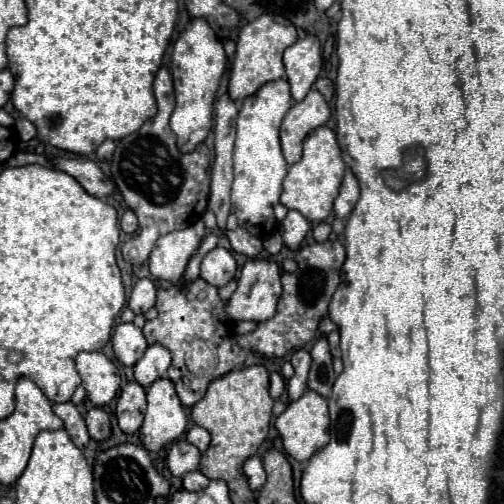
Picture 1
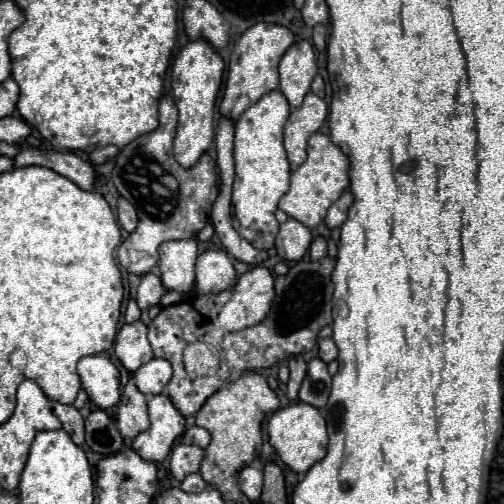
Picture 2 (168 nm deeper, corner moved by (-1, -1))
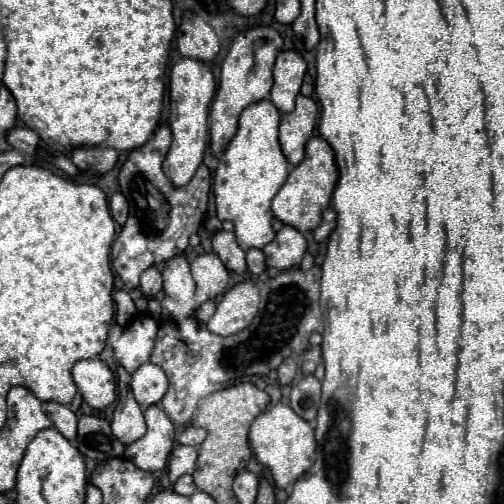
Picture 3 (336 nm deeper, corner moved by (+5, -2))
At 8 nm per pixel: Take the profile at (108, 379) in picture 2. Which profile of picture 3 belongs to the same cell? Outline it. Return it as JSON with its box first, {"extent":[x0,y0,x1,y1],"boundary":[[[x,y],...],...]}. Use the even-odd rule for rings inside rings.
{"extent":[73,358,117,410],"boundary":[[[99,358],[79,360],[73,366],[73,380],[83,400],[95,410],[103,410],[117,398],[115,375]]]}

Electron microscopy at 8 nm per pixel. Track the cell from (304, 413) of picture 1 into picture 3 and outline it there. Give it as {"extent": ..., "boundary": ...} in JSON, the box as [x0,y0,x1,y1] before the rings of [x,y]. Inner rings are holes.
{"extent":[249,404,315,488],"boundary":[[[275,404],[261,412],[249,430],[249,442],[257,460],[271,470],[277,488],[293,484],[315,462],[315,432],[311,424],[297,416],[287,404]]]}

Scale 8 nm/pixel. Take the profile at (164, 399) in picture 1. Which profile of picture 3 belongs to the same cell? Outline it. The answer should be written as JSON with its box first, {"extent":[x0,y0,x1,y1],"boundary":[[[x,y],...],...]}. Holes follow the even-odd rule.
{"extent":[125,404,175,470],"boundary":[[[157,404],[145,410],[147,432],[133,444],[125,446],[125,458],[129,458],[141,470],[161,470],[167,464],[169,452],[175,444],[175,428],[165,410]]]}

